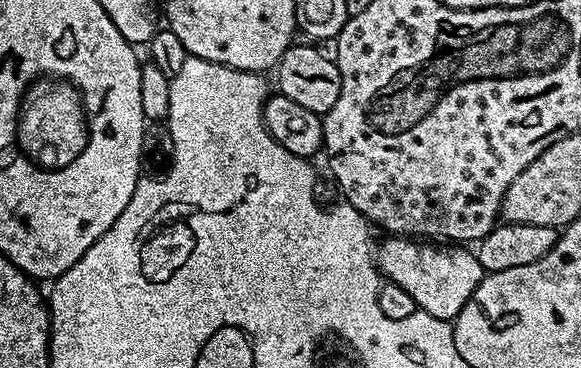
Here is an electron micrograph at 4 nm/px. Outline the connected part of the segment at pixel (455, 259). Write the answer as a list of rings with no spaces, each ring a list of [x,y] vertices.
[[[388,237],[374,251],[376,266],[383,278],[394,285],[402,285],[410,297],[414,297],[417,308],[430,317],[449,321],[474,297],[474,289],[486,274],[478,261],[475,250],[464,245],[437,245],[432,241],[417,241],[412,237]]]

